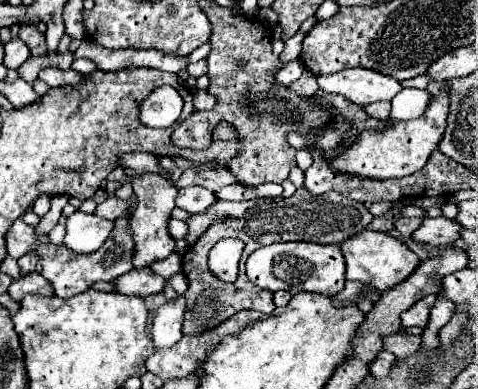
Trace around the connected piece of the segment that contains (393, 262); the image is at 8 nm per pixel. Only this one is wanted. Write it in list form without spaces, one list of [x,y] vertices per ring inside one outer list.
[[[360,231],[358,235],[346,239],[342,245],[342,255],[346,259],[346,279],[360,281],[364,285],[372,285],[376,291],[392,289],[394,285],[402,283],[410,271],[414,271],[420,263],[418,255],[412,253],[404,241],[382,233],[382,231]]]

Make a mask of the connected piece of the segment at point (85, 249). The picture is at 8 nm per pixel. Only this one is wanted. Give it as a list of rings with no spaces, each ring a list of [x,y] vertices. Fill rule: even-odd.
[[[74,211],[66,221],[64,245],[76,253],[92,253],[106,241],[112,227],[114,221]]]

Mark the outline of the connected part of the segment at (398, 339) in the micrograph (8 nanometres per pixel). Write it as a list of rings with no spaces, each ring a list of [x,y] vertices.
[[[398,331],[396,335],[384,339],[384,349],[392,351],[400,361],[406,361],[410,355],[418,353],[418,349],[420,349],[420,337],[406,335],[404,331]]]

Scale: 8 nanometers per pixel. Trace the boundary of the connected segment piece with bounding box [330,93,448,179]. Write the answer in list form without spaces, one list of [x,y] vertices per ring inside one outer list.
[[[440,95],[430,101],[424,115],[412,121],[396,121],[380,131],[362,131],[360,137],[346,149],[342,155],[330,161],[334,171],[344,171],[348,175],[364,177],[364,179],[392,179],[392,177],[406,177],[416,173],[420,167],[426,165],[430,153],[438,147],[442,133],[446,129],[448,117],[448,95]]]

